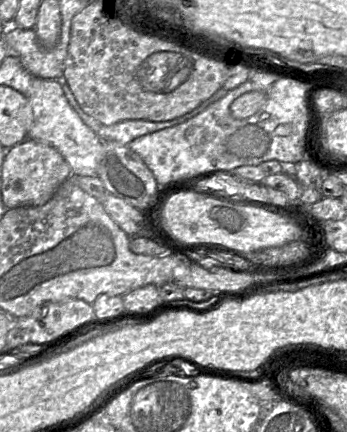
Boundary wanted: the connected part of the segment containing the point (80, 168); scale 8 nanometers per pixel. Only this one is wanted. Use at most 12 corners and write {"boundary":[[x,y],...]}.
{"boundary":[[33,77],[28,138],[54,147],[72,174],[98,176],[102,140],[61,81]]}

